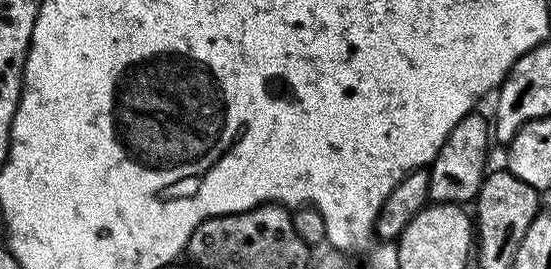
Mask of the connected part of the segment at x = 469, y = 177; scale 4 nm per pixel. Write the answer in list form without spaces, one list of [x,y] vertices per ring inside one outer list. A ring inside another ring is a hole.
[[[470,113],[454,125],[454,129],[446,137],[442,149],[438,152],[427,168],[430,189],[428,197],[432,203],[459,203],[468,205],[475,200],[480,192],[480,186],[484,180],[486,172],[489,170],[488,164],[488,142],[491,144],[494,139],[494,131],[482,116],[477,113]]]

